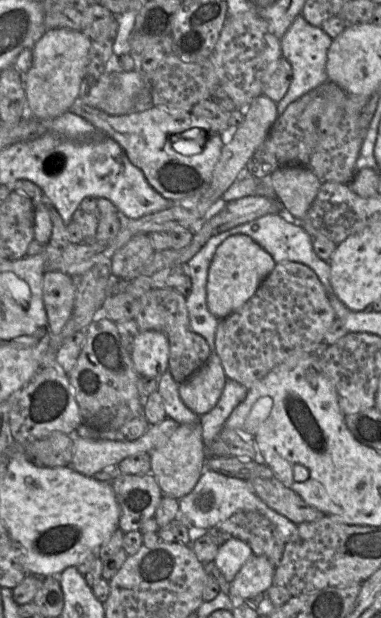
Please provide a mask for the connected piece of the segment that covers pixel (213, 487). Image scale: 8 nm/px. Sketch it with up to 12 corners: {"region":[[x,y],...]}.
{"region":[[205,469],[179,500],[191,528],[258,511],[287,543],[297,525],[269,508],[248,480]]}

